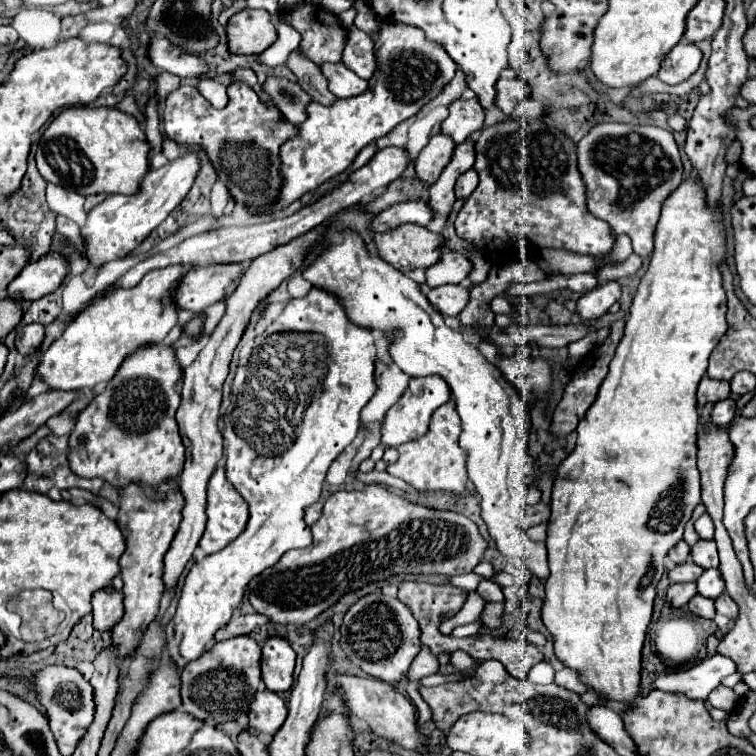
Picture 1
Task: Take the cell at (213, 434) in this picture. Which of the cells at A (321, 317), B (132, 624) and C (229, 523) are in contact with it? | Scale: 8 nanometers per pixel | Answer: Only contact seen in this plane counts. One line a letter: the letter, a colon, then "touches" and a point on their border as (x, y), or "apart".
A: touches (224, 446)
B: touches (173, 537)
C: touches (206, 504)

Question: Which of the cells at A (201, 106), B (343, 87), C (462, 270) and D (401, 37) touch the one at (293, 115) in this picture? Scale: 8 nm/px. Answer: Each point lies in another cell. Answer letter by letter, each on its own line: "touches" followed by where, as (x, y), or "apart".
A: touches (284, 115)
B: apart
C: apart
D: touches (306, 114)

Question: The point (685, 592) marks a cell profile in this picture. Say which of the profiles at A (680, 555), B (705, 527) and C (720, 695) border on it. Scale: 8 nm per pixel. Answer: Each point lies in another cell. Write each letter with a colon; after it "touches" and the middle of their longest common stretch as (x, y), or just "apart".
A: apart
B: apart
C: apart

